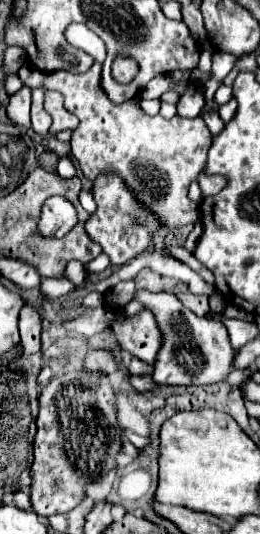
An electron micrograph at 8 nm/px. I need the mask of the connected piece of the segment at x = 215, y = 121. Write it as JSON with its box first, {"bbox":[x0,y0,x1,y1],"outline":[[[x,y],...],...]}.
{"bbox":[204,111,225,136],"outline":[[[210,111],[204,114],[204,121],[212,136],[217,136],[225,124],[218,115],[218,111]]]}

